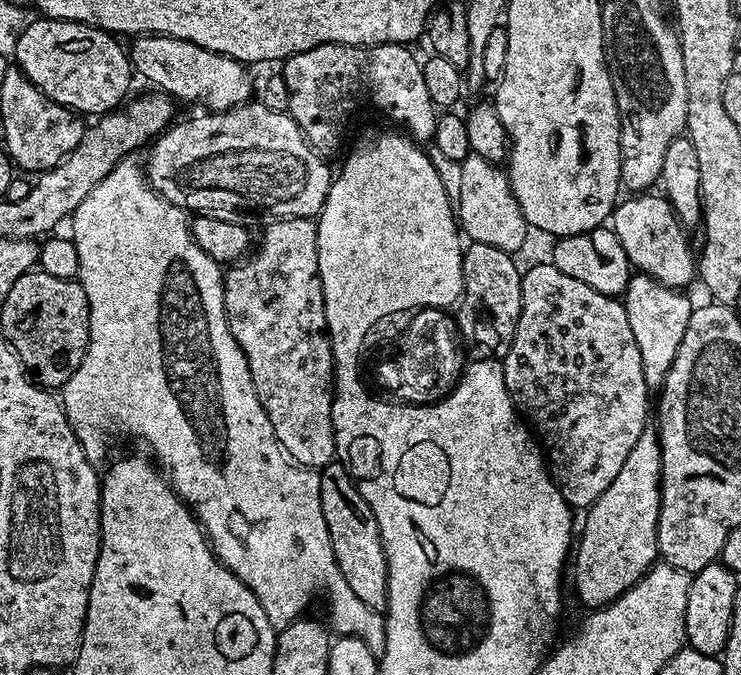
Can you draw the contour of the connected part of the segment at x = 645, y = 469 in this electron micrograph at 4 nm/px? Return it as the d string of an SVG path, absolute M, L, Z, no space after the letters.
M649 426L638 438L634 450L630 450L625 465L618 472L618 478L614 478L606 494L602 494L598 502L594 502L592 507L587 509L584 533L581 536L579 533L578 543L574 548L574 560L576 556L576 592L588 610L607 608L609 604L613 604L624 592L631 590L648 573L649 568L657 563L656 527L660 517L661 470L658 432L655 427Z

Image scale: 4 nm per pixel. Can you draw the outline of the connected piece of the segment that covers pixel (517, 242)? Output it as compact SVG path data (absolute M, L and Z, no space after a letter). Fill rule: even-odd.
M470 152L459 163L458 198L456 214L465 237L477 244L496 246L513 254L525 244L530 233L530 225L518 200L514 198L507 173L497 164L481 155Z

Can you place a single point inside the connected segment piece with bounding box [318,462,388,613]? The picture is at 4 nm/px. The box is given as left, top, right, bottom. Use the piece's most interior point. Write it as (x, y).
(355, 538)

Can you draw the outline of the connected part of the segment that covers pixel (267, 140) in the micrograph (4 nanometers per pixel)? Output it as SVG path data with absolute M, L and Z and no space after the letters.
M251 100L228 111L202 112L200 116L169 125L149 149L148 168L146 164L149 183L172 205L185 209L188 187L182 175L184 168L192 165L196 157L234 146L280 148L280 113L271 110L262 100Z

